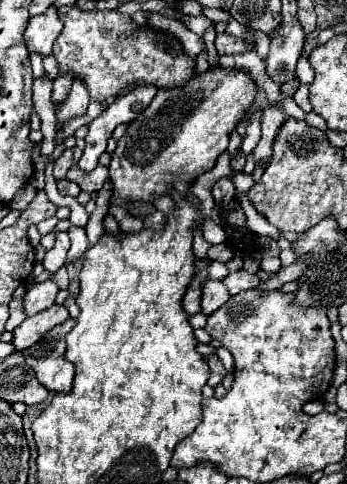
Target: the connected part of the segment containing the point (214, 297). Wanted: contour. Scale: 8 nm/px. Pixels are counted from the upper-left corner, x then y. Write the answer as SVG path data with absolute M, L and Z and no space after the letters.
M207 278L203 282L203 286L201 286L201 292L203 292L203 296L201 296L201 312L205 316L209 316L213 310L221 308L229 300L229 292L225 290L225 286L221 286L219 280Z

